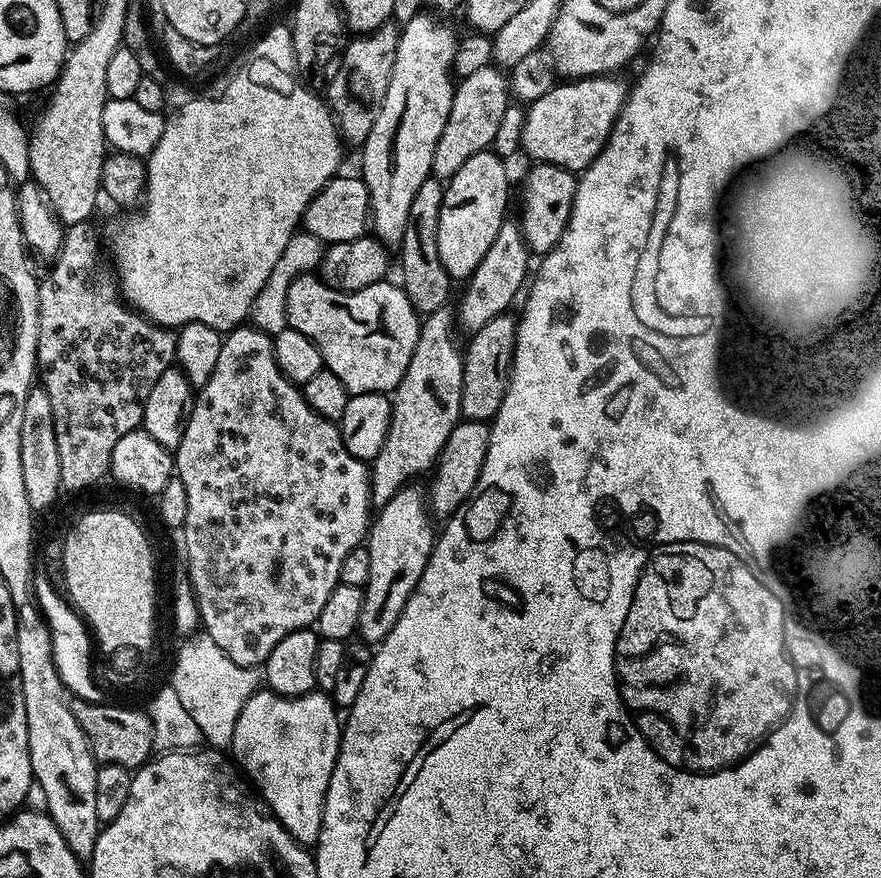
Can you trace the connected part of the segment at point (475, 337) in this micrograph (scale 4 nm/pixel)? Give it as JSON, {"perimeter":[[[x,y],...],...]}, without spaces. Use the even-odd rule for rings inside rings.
{"perimeter":[[[505,314],[490,318],[482,330],[471,333],[464,353],[464,373],[462,374],[462,406],[460,415],[466,420],[490,422],[502,406],[502,398],[508,389],[508,376],[512,373],[512,355],[516,349],[517,317]]]}

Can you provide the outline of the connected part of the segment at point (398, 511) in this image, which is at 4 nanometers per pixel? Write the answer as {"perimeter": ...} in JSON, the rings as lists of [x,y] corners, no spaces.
{"perimeter":[[[416,486],[400,488],[390,502],[379,505],[366,537],[370,576],[363,586],[364,601],[358,636],[369,646],[380,645],[386,634],[394,630],[410,594],[426,570],[426,562],[438,539],[437,533],[432,533],[434,520],[426,503],[425,489],[412,487]]]}

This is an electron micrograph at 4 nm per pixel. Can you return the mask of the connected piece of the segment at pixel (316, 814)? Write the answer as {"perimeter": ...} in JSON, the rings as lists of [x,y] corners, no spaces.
{"perimeter":[[[258,690],[246,702],[246,706],[242,706],[238,714],[238,722],[234,726],[230,752],[235,763],[243,769],[247,779],[255,785],[258,792],[260,787],[259,795],[263,803],[279,820],[281,826],[298,843],[305,846],[315,845],[320,839],[326,790],[330,786],[330,774],[334,770],[340,753],[342,720],[336,715],[338,715],[338,709],[333,704],[331,695],[319,690],[310,691],[305,696],[277,696],[271,690]]]}

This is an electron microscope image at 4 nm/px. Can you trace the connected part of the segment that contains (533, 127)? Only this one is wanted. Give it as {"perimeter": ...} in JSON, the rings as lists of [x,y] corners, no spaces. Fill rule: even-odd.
{"perimeter":[[[610,75],[569,79],[557,83],[542,98],[531,101],[526,108],[526,126],[522,126],[523,155],[528,155],[532,162],[562,166],[573,174],[592,165],[628,101],[629,85],[616,79],[620,78]]]}

